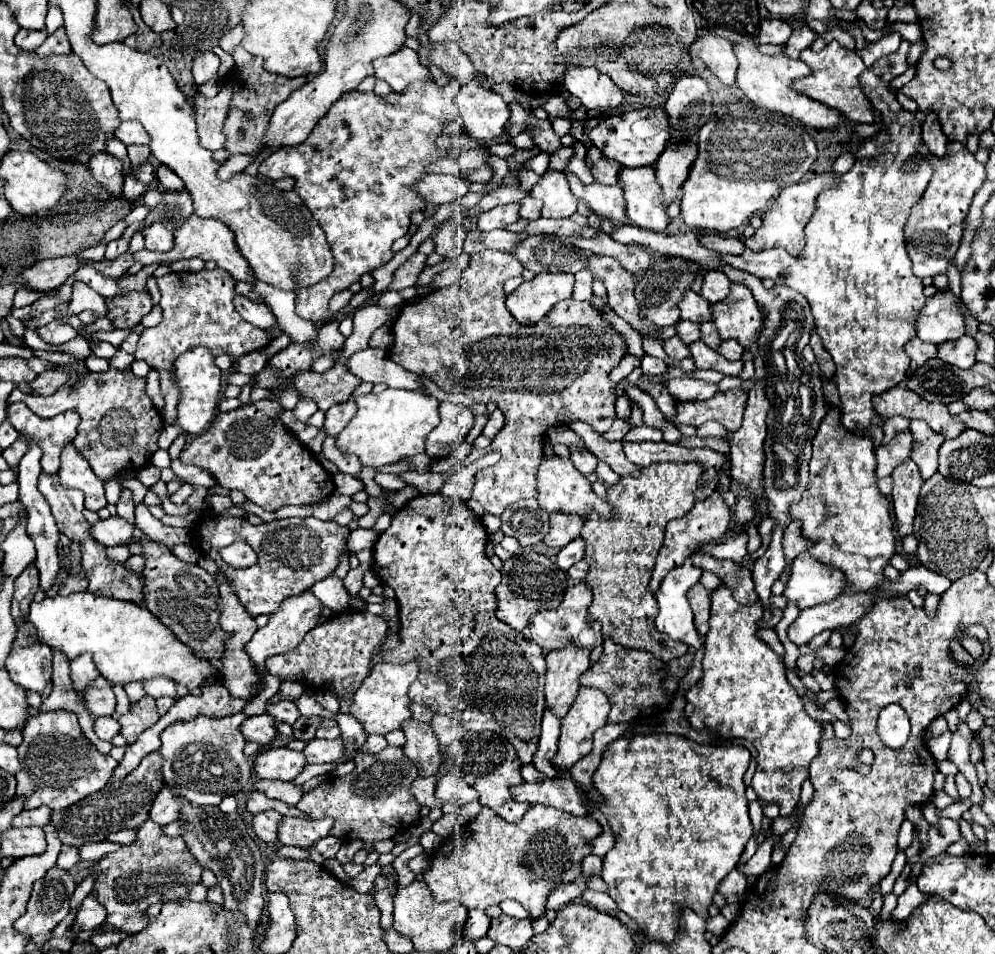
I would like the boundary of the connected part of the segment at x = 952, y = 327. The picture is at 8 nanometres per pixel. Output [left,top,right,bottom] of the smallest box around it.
[915,290,965,344]

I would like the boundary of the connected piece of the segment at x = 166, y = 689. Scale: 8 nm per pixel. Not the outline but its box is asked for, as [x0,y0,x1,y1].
[143,678,177,698]

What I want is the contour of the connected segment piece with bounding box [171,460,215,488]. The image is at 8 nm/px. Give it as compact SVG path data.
M173 460L173 464L171 464L171 470L177 474L177 476L181 476L185 482L189 482L189 484L199 484L199 486L215 486L215 478L207 472L207 470L203 470L203 468L197 468L197 466L193 466L193 464L185 464L185 462L181 462L181 460Z

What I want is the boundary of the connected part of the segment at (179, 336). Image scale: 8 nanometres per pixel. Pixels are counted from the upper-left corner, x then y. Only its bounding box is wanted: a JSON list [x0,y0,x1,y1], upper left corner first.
[135,270,273,370]

